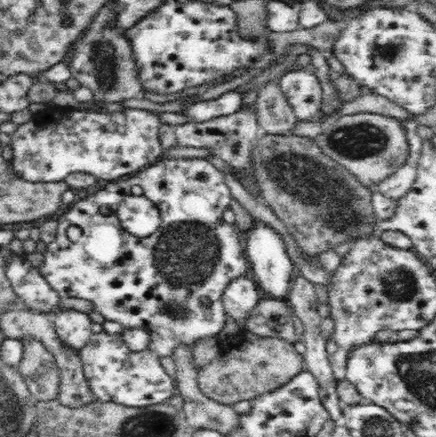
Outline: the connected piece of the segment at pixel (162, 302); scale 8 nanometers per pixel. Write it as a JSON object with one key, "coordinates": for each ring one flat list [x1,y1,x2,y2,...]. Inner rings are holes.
{"coordinates":[[194,158,190,160,178,159,177,161,162,161,157,162,152,166,142,169,138,173,134,173,125,179,120,179,117,182,110,182,104,189,82,199,71,206,65,208,65,212,57,219,59,227,56,239,47,245,44,253,44,263,39,268,52,287,60,293,63,299,84,298,94,302,96,311,99,311,106,319,122,322,126,328,129,327,148,327,154,334,154,343,150,343,150,347,159,353,160,357,173,355,173,349,178,342,188,342,188,344,196,345,199,343,207,343,212,337,216,337,224,327,226,317,228,316,221,297,224,288,233,277,240,274,249,274,249,260,246,258,244,244,241,233,237,230,234,223,224,220,224,213,230,203,233,201,232,193,224,182,223,174,217,170,211,163,202,158],[133,194,141,194,149,199,157,207,160,217,159,228,148,237,136,237,130,233,125,233,117,216,119,204,128,196],[102,205,107,205,110,208,110,214,103,215,100,212],[70,227,79,227,82,231,77,241,72,241,68,237,68,229]]}

